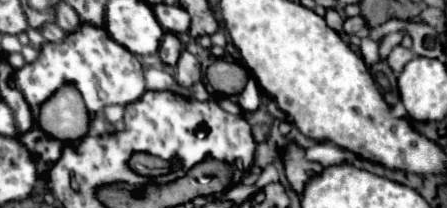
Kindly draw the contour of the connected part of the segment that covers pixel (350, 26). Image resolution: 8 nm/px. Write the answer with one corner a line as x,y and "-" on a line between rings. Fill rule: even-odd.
361,16
347,17
343,23
343,30
348,35
365,38
370,34
370,28

